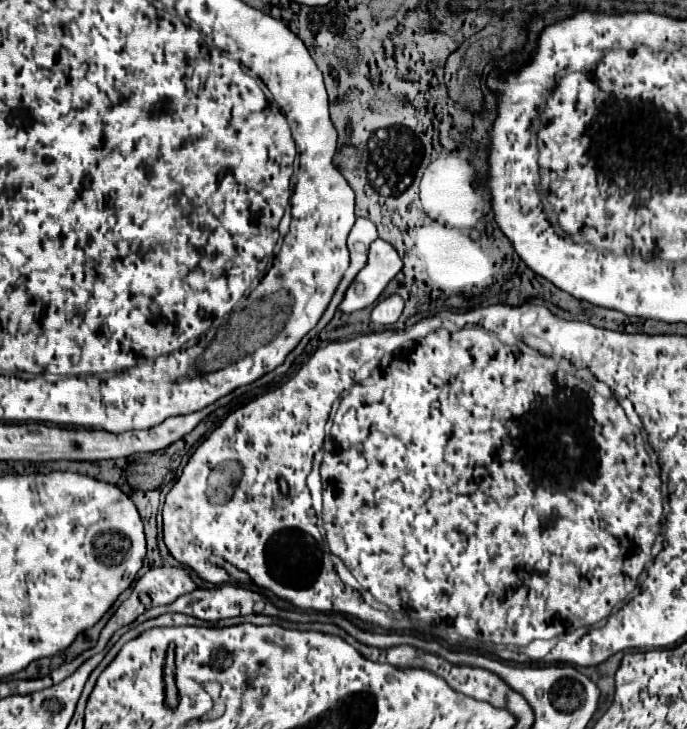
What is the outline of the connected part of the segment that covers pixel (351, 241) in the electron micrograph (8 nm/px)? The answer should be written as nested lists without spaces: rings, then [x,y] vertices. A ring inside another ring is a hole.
[[[357,218],[357,222],[353,224],[353,228],[351,228],[351,232],[349,232],[349,238],[347,238],[347,248],[349,248],[349,254],[351,254],[351,264],[349,264],[347,272],[343,274],[343,278],[341,278],[341,282],[339,282],[339,286],[337,286],[337,290],[335,290],[335,294],[333,294],[327,310],[325,310],[325,314],[321,316],[321,320],[319,320],[317,326],[325,328],[327,322],[333,318],[333,314],[337,312],[337,306],[341,304],[345,290],[349,288],[349,284],[351,284],[353,278],[357,276],[357,272],[365,266],[369,244],[371,244],[375,238],[377,238],[377,228],[375,228],[375,224],[373,224],[371,220],[367,220],[367,218]]]

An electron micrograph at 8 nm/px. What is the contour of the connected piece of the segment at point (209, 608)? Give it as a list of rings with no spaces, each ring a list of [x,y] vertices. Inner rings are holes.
[[[223,584],[223,586],[215,586],[215,588],[197,588],[181,598],[177,598],[173,604],[169,606],[157,606],[157,608],[149,608],[145,614],[141,614],[131,626],[137,626],[149,618],[155,618],[159,614],[167,614],[167,612],[181,612],[181,614],[189,614],[207,622],[217,622],[223,618],[233,618],[233,616],[245,616],[245,614],[273,614],[277,616],[277,606],[271,604],[271,600],[259,592],[235,586],[235,584]]]

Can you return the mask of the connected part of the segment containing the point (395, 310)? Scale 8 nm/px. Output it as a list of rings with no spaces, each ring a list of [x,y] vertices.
[[[389,296],[383,298],[371,312],[371,322],[373,324],[381,324],[381,326],[389,326],[395,324],[399,320],[403,312],[403,300],[399,296]]]

